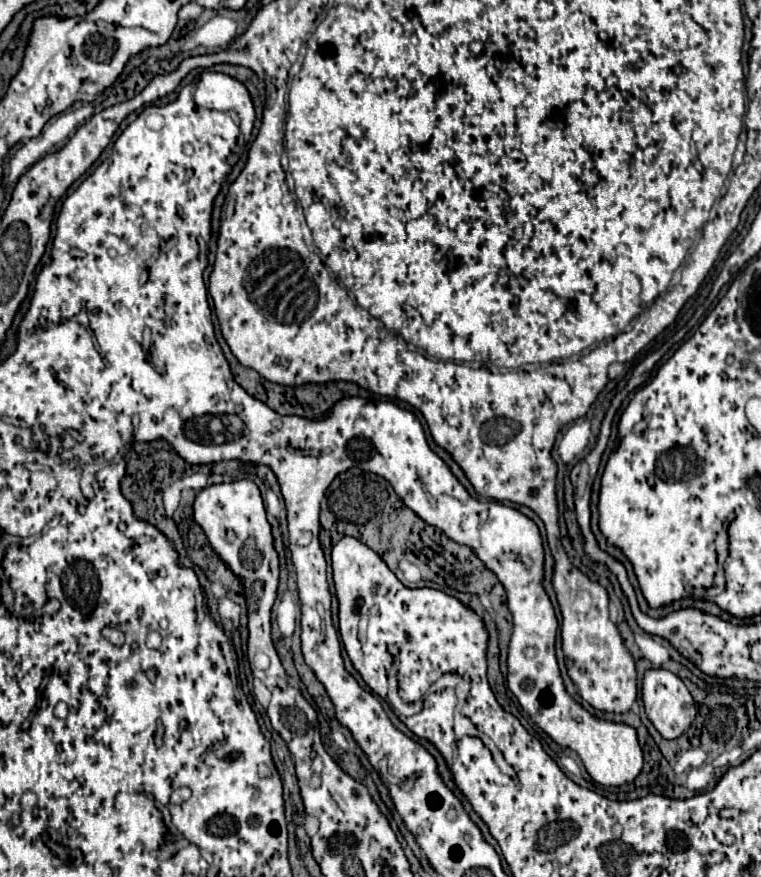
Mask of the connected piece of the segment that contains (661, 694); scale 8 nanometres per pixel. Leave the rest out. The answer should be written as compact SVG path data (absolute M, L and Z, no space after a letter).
M648 670L648 676L644 678L644 688L642 690L644 690L644 702L648 698L646 716L650 718L654 728L666 740L680 738L696 718L696 706L694 706L694 700L690 696L688 688L684 686L684 682L676 674L668 672L668 670Z

